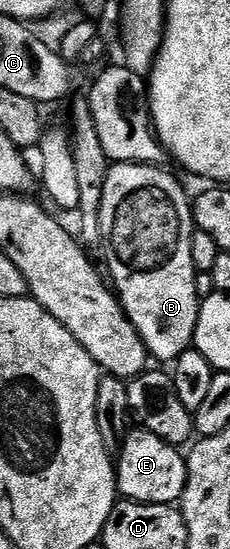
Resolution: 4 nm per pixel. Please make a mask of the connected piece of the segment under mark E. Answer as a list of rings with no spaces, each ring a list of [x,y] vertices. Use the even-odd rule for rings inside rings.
[[[145,430],[131,431],[123,439],[120,451],[116,456],[116,475],[118,491],[127,500],[136,504],[177,505],[186,488],[186,461],[175,445],[156,438],[156,434]]]

